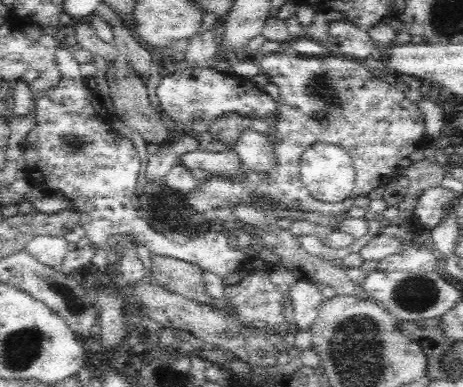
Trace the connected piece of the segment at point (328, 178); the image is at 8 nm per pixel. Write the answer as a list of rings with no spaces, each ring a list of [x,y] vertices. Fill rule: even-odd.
[[[324,141],[309,144],[302,151],[299,175],[302,187],[307,189],[310,196],[322,202],[343,201],[350,196],[355,185],[355,169],[351,156],[343,148]]]

